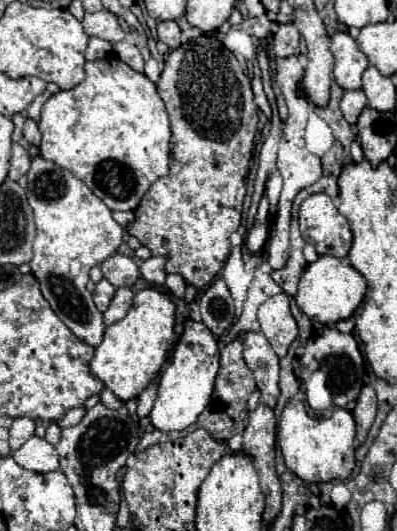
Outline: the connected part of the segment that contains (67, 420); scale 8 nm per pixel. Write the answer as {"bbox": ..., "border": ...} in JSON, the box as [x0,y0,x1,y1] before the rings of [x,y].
{"bbox":[54,406,84,428],"border":[[[80,406],[80,408],[72,408],[70,412],[66,412],[62,418],[58,418],[58,420],[54,420],[60,428],[68,428],[68,426],[74,426],[74,424],[78,424],[80,422],[80,418],[82,418],[82,414],[84,414],[84,408]]]}

